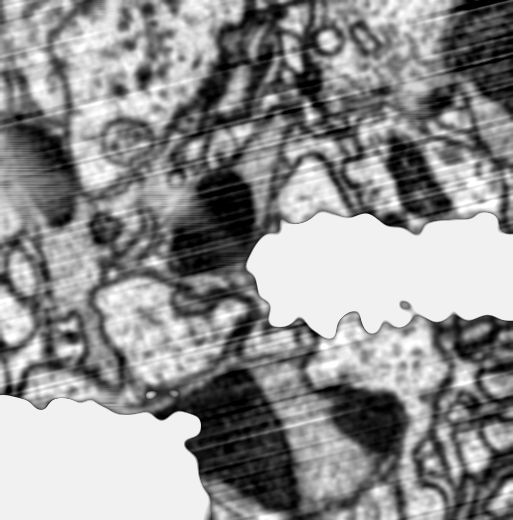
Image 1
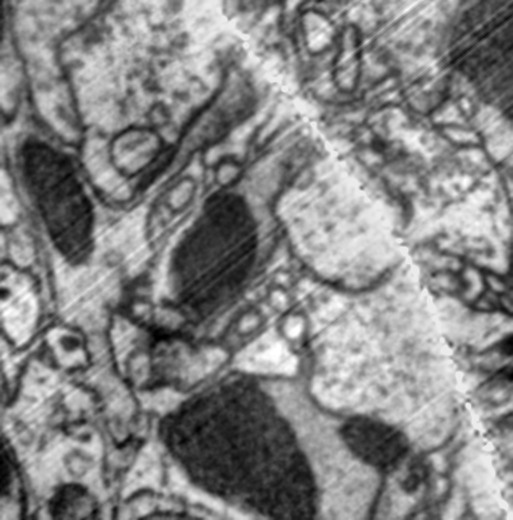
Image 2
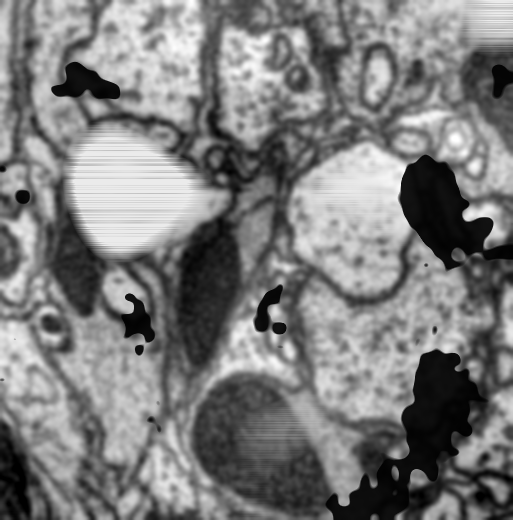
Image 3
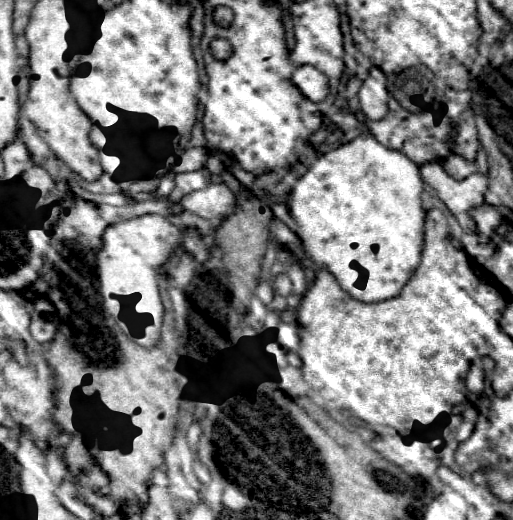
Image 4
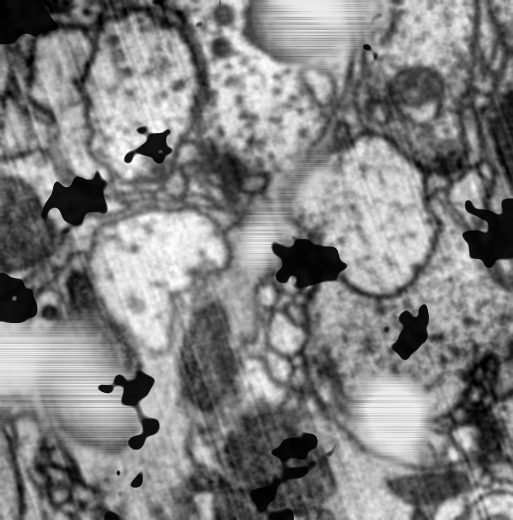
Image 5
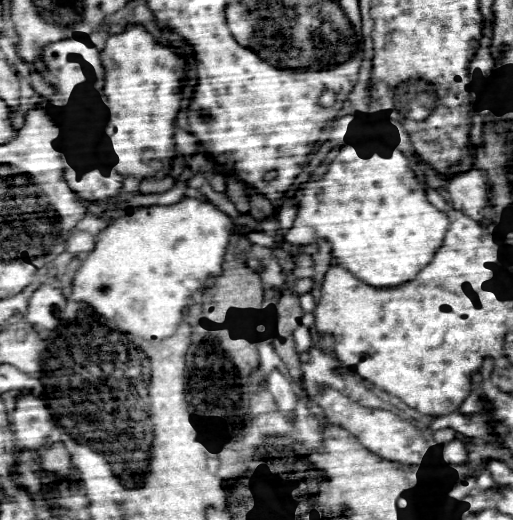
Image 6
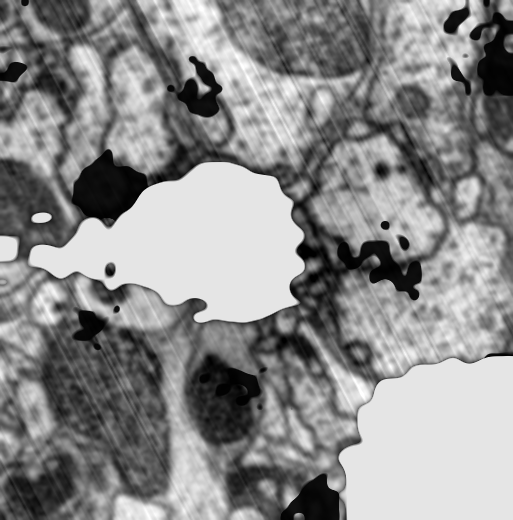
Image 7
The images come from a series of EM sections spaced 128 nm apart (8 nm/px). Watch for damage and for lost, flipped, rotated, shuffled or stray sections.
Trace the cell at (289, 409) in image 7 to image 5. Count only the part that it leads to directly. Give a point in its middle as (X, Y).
(281, 369)

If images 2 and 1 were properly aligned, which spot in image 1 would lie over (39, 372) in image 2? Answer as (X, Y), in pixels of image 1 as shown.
(34, 363)

